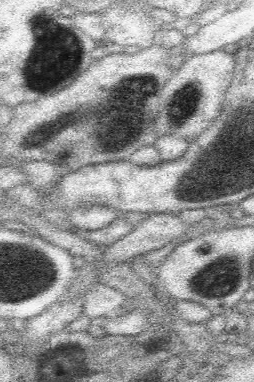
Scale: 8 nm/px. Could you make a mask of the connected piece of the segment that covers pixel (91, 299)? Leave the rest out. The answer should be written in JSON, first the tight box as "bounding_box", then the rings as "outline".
{"bounding_box":[83,282,127,317],"outline":[[[95,282],[85,294],[83,313],[89,317],[107,315],[111,309],[119,307],[123,301],[127,301],[123,292],[119,293],[115,288]]]}

